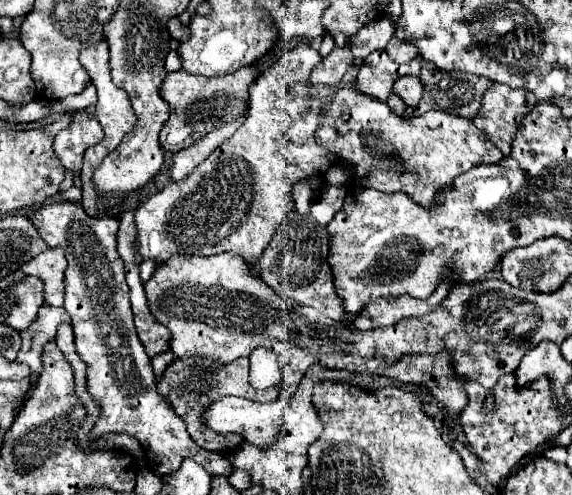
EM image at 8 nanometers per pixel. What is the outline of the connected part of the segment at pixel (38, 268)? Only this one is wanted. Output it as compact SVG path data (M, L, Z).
M48 248L26 262L16 280L22 276L38 276L46 282L46 304L62 306L64 304L64 272L66 272L66 258L62 258L60 248Z

